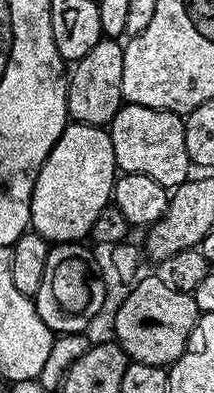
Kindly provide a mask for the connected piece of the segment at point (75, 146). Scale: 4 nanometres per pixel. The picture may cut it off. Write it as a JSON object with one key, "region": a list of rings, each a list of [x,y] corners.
{"region":[[[67,122],[56,145],[48,153],[44,165],[38,171],[34,192],[30,198],[30,227],[51,244],[73,243],[87,238],[92,221],[100,217],[105,207],[111,206],[112,192],[118,162],[112,153],[112,137],[106,127],[93,127],[87,123]]]}

